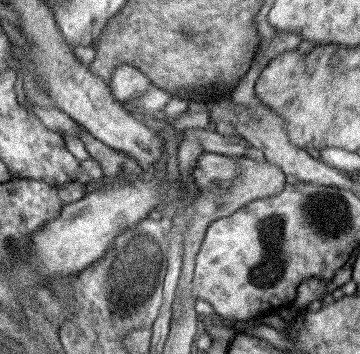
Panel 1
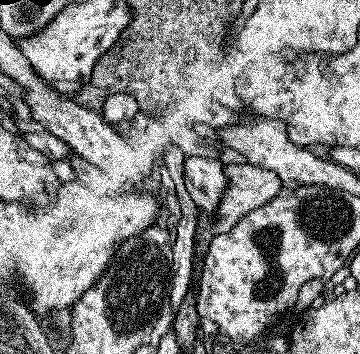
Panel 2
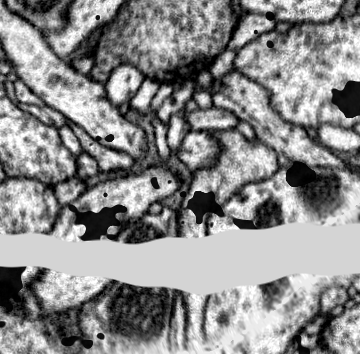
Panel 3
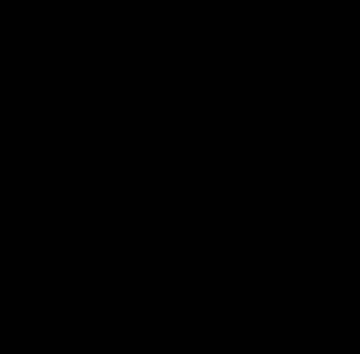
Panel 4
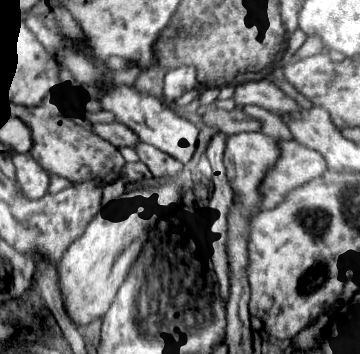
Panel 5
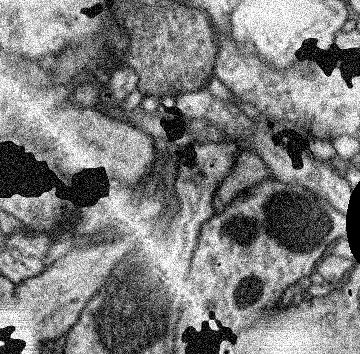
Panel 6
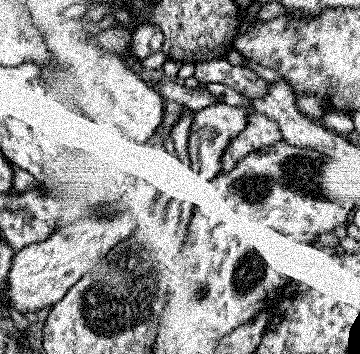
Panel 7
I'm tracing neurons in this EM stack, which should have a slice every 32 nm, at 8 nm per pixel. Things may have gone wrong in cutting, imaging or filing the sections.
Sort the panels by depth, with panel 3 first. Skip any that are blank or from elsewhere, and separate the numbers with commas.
3, 1, 2, 5, 7, 6

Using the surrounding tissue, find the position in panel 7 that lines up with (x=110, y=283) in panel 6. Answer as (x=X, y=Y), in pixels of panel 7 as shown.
(x=102, y=264)

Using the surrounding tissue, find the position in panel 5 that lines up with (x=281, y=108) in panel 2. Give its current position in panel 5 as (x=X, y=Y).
(x=325, y=97)

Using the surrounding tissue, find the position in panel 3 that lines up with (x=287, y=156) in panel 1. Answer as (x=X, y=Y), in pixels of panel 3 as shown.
(x=280, y=132)

